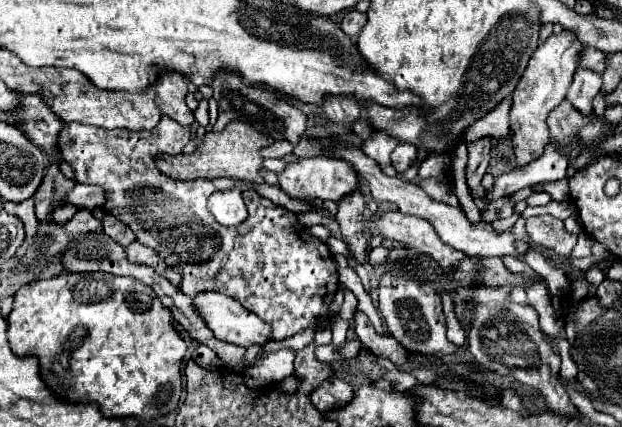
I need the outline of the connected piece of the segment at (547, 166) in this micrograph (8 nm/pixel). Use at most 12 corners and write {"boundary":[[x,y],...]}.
{"boundary":[[549,142],[543,156],[501,174],[483,198],[567,176],[567,156]]}

